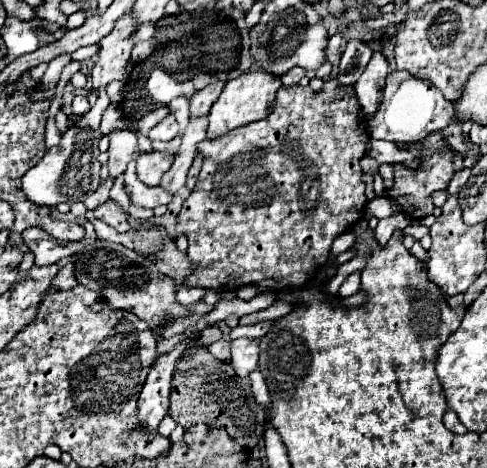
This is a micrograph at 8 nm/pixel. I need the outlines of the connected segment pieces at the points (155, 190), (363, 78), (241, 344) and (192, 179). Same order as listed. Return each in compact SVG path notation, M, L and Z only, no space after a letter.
M132 161L124 171L124 189L130 197L130 203L134 207L144 207L144 209L154 209L162 203L170 203L172 195L164 193L164 189L160 189L160 187L148 187L148 185L140 183L134 167L136 167L136 163Z
M374 51L370 63L366 65L364 73L360 75L360 79L354 85L356 97L366 115L376 111L376 105L380 103L380 89L384 87L386 75L388 75L388 61L380 51Z
M236 339L230 343L230 365L234 367L236 375L246 377L250 371L258 367L258 339Z
M196 157L190 171L188 171L188 179L186 179L186 189L192 191L194 189L194 183L196 183L196 177L200 173L200 167L202 167L202 157Z

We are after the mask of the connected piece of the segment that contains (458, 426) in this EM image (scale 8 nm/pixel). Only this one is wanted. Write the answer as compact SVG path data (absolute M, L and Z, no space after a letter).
M452 409L446 411L446 415L444 415L444 425L446 425L450 431L454 431L454 433L464 433L464 431L466 431L466 427L458 421L458 417L456 417L456 413L454 413Z

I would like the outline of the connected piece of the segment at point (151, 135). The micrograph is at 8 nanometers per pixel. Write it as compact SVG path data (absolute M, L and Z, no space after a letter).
M170 113L168 117L164 117L158 125L154 125L150 131L148 131L148 139L154 141L154 139L160 139L160 141L170 141L174 139L178 133L178 123L174 119L174 115Z

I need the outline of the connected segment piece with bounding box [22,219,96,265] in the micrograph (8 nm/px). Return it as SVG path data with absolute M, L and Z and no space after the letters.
M78 219L78 223L86 225L86 237L84 237L84 241L80 239L78 243L62 243L62 241L54 239L50 233L46 233L44 229L40 229L40 227L24 229L22 239L28 245L28 249L34 253L36 265L58 263L60 259L64 259L68 255L74 255L76 251L86 249L96 239L94 227L92 227L92 223L88 219Z

